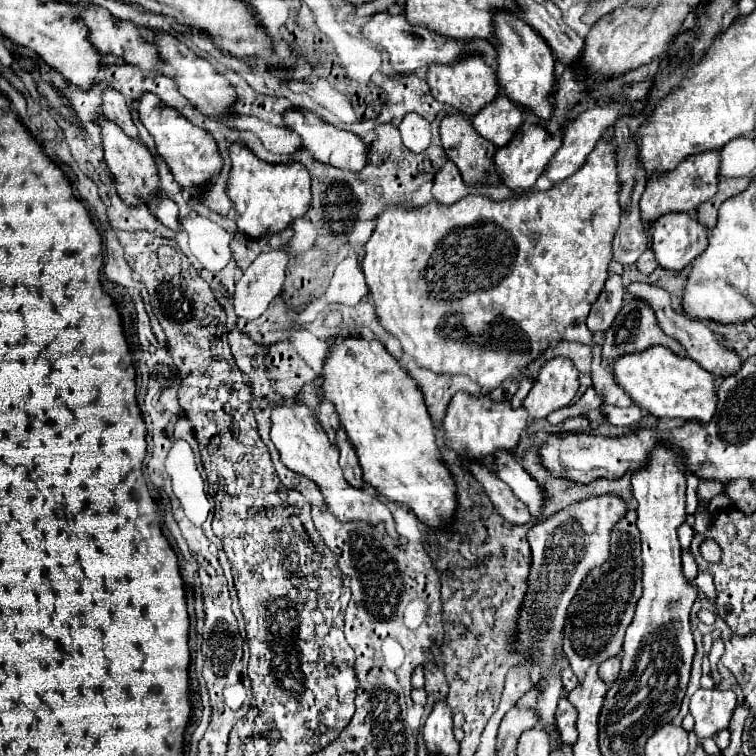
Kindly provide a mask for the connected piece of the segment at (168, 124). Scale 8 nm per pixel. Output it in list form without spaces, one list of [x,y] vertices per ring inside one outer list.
[[[143,93],[139,99],[139,121],[145,125],[145,129],[155,139],[155,147],[159,157],[167,163],[171,169],[175,181],[181,187],[195,187],[195,185],[207,185],[211,179],[215,179],[223,167],[223,159],[219,155],[215,139],[199,129],[197,125],[191,125],[185,117],[181,117],[175,109],[163,105],[159,97],[153,93]]]

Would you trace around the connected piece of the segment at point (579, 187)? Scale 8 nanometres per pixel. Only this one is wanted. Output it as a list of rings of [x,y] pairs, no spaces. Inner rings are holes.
[[[615,143],[611,145],[597,145],[593,149],[593,153],[587,157],[583,169],[579,169],[579,173],[571,175],[569,179],[553,185],[547,191],[525,191],[527,197],[513,197],[513,199],[505,199],[505,201],[489,201],[487,197],[479,197],[479,195],[467,195],[451,205],[441,205],[435,199],[431,199],[425,205],[419,207],[393,207],[381,215],[377,215],[375,219],[375,231],[369,237],[369,241],[365,243],[365,259],[363,259],[363,273],[365,273],[365,281],[369,285],[369,293],[371,299],[375,303],[377,309],[377,317],[379,323],[385,327],[387,333],[391,333],[393,337],[399,339],[403,353],[413,359],[419,367],[429,369],[437,375],[465,375],[471,381],[475,381],[483,391],[493,391],[497,389],[505,379],[518,379],[519,388],[517,393],[511,399],[511,407],[521,407],[521,403],[529,393],[532,385],[530,380],[523,376],[525,369],[531,361],[539,359],[545,351],[551,349],[553,341],[555,345],[561,341],[577,341],[583,343],[587,347],[591,347],[593,353],[593,361],[591,361],[591,377],[593,377],[593,387],[595,391],[601,395],[601,405],[615,405],[615,407],[629,407],[633,405],[631,399],[627,399],[627,395],[619,389],[619,385],[615,385],[609,377],[611,377],[611,369],[603,367],[603,357],[601,357],[601,345],[597,345],[593,341],[591,331],[585,325],[585,317],[591,309],[591,303],[597,299],[599,291],[603,289],[603,283],[607,279],[607,265],[611,261],[611,237],[615,233],[615,229],[619,227],[619,197],[617,197],[617,169],[615,169]]]

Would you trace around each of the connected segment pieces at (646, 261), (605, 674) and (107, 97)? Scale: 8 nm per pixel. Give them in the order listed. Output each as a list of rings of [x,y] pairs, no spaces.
[[[647,249],[647,251],[639,257],[639,261],[637,261],[637,269],[639,269],[641,273],[645,273],[645,275],[651,275],[651,273],[657,269],[657,261],[655,261],[651,249]]]
[[[611,657],[611,659],[607,659],[607,661],[601,663],[599,677],[607,683],[607,687],[617,679],[617,675],[619,675],[619,659],[617,657]]]
[[[107,85],[101,91],[101,103],[103,103],[103,115],[109,121],[117,123],[129,137],[135,137],[135,139],[139,137],[137,129],[131,121],[131,113],[129,113],[129,107],[125,103],[125,97],[119,91],[115,91],[111,85]]]

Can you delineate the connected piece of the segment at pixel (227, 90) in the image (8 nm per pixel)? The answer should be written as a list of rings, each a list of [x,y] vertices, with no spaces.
[[[153,31],[153,45],[157,47],[159,59],[163,61],[163,65],[167,65],[175,71],[175,75],[171,79],[175,81],[179,93],[183,97],[187,97],[193,105],[199,105],[201,113],[207,113],[209,117],[217,117],[221,113],[231,111],[231,103],[235,101],[235,91],[233,91],[231,83],[223,75],[219,75],[209,61],[199,59],[185,43],[181,43],[179,39],[175,39],[173,35],[169,35],[165,31]]]

